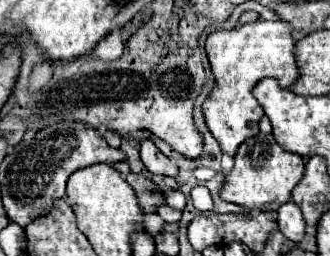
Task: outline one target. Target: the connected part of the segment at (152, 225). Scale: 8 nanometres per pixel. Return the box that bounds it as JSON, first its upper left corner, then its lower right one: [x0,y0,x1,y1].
[144,213,162,237]

